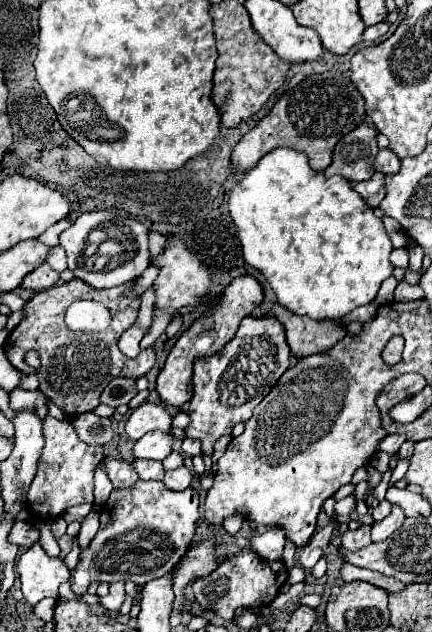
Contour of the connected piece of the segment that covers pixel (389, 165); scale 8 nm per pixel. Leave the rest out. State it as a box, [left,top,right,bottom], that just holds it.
[375,148,399,174]

